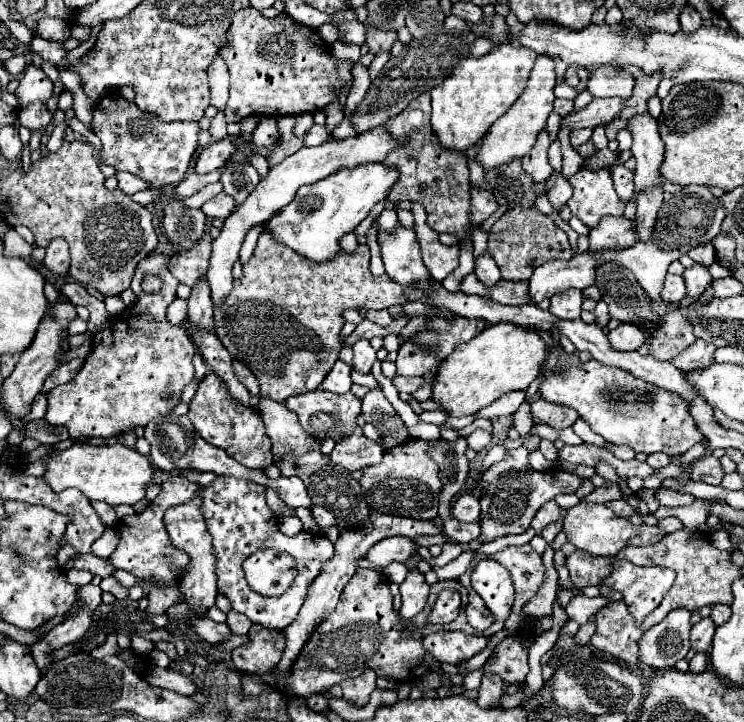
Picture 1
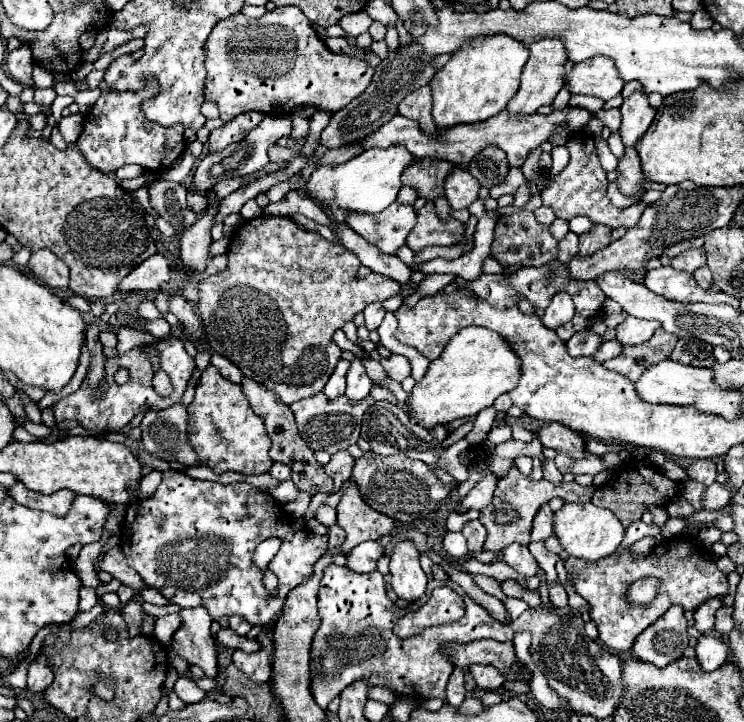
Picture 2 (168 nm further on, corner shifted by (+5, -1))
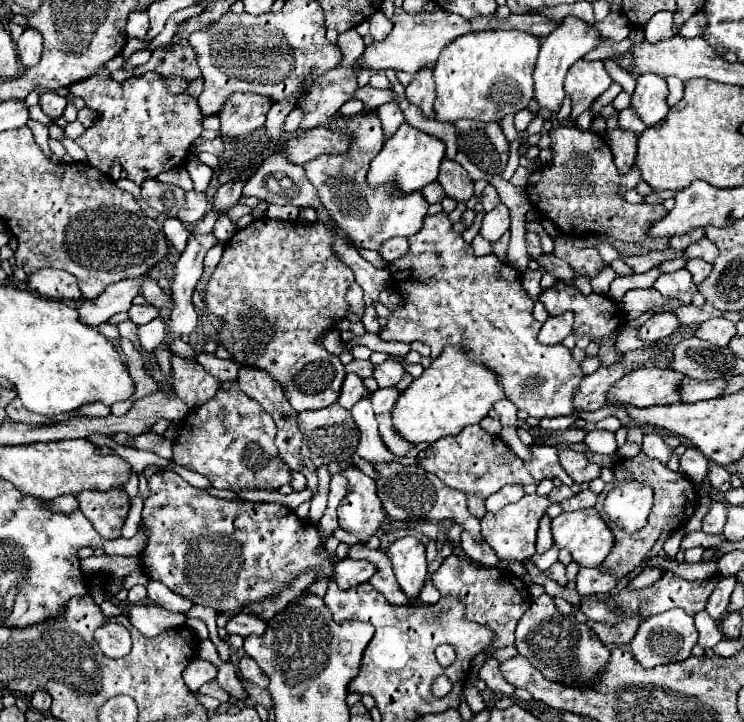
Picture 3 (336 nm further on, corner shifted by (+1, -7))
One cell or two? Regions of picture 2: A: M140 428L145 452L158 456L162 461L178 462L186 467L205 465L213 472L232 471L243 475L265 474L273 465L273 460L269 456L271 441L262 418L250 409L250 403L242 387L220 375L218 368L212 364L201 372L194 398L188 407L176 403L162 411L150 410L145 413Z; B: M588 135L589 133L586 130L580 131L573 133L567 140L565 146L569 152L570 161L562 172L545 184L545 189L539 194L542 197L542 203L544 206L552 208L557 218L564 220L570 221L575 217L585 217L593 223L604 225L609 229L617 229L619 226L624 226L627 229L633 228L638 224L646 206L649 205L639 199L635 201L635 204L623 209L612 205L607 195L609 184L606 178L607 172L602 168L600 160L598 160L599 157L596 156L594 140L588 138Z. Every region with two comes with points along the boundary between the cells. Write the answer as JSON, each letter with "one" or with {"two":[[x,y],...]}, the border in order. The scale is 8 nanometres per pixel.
{"A":{"two":[[186,407],[185,409],[188,414],[188,443],[195,451],[201,464]]},"B":"one"}

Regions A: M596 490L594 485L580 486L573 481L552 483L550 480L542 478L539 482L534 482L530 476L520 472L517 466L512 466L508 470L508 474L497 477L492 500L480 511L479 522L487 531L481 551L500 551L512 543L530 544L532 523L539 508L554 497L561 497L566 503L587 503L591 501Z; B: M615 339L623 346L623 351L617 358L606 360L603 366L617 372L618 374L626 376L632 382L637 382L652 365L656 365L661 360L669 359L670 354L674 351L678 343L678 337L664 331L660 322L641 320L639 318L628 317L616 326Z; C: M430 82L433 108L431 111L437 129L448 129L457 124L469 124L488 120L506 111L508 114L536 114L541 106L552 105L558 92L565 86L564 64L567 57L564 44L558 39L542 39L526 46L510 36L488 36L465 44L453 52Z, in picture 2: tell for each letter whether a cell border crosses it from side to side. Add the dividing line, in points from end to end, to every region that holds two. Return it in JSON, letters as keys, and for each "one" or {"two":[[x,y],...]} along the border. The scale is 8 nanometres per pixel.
{"A":"one","B":{"two":[[660,327],[644,343],[625,345],[623,347]]},"C":{"two":[[528,47],[528,57],[520,72],[517,92],[507,102],[505,110]]}}

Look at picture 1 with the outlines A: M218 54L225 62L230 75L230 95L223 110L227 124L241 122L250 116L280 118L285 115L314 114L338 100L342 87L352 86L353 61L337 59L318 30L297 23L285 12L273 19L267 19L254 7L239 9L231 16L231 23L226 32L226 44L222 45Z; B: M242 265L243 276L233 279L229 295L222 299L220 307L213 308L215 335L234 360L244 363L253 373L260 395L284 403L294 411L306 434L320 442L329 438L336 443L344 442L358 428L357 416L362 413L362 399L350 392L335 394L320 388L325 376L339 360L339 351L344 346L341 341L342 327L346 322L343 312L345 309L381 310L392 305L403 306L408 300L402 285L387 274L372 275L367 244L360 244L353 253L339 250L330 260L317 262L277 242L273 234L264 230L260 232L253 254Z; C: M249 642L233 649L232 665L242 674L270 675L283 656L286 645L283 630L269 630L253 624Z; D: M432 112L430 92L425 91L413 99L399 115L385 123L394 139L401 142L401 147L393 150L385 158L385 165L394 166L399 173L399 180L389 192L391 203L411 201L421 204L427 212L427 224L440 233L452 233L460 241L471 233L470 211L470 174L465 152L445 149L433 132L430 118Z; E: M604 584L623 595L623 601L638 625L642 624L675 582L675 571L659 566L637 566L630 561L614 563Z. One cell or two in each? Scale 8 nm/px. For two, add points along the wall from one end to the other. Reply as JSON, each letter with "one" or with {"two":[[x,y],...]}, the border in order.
{"A":"one","B":{"two":[[319,388],[317,387],[301,394],[294,394],[284,402]]},"C":"one","D":"one","E":"one"}

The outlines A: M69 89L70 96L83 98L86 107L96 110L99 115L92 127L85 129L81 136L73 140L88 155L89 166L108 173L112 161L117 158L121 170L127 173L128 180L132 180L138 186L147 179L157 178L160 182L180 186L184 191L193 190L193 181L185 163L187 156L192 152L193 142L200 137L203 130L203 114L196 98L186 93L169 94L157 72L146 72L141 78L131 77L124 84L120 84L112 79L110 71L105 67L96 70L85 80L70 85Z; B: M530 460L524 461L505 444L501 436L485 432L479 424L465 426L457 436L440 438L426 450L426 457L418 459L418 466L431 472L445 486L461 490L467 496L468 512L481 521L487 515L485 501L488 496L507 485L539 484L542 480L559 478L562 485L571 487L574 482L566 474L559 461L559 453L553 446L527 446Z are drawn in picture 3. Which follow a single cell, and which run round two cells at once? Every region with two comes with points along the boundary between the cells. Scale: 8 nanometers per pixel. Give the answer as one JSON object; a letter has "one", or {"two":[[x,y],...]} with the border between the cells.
{"A":{"two":[[184,165],[177,165],[172,169],[161,172],[156,177]]},"B":"one"}

